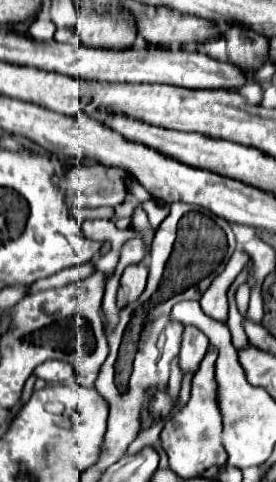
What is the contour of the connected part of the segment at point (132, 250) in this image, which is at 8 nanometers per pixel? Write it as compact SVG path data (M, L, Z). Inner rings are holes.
M134 237L130 241L126 241L122 245L122 251L120 251L120 263L114 271L112 277L120 277L122 271L128 267L128 265L134 265L134 263L140 263L144 259L144 245L142 245L142 240L140 238Z

